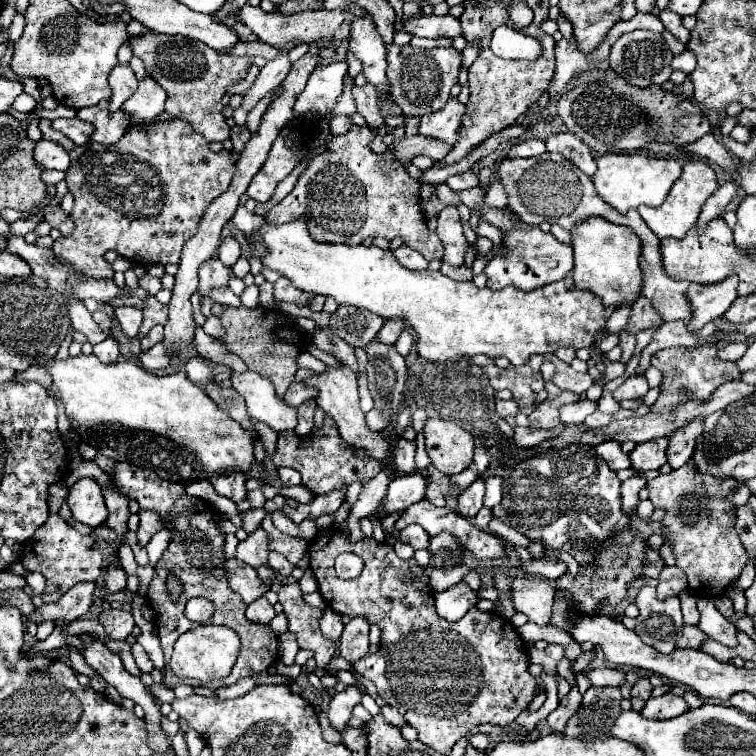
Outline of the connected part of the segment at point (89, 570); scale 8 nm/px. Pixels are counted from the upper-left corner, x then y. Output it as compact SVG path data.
M50 514L50 518L36 530L36 534L24 542L22 546L22 564L30 572L40 572L46 576L46 590L42 592L44 604L56 602L62 594L66 594L72 586L78 582L86 580L98 580L102 574L102 566L88 566L90 564L100 564L102 556L96 546L96 542L90 535L83 536L74 530L67 529L66 521L62 520L58 514Z

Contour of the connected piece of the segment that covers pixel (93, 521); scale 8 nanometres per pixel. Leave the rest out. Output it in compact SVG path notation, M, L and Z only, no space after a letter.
M82 478L72 486L68 494L68 504L74 520L84 522L92 528L104 524L108 518L108 508L104 504L102 488L94 478Z

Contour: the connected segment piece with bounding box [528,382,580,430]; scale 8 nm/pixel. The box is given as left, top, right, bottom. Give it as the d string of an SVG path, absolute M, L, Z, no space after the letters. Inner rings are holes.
M546 382L544 384L544 390L548 392L548 398L538 404L530 414L528 414L528 420L530 420L530 426L536 428L536 430L552 430L556 428L560 422L560 406L562 404L570 404L570 402L576 402L580 396L570 392L570 390L562 390L558 388L554 382Z

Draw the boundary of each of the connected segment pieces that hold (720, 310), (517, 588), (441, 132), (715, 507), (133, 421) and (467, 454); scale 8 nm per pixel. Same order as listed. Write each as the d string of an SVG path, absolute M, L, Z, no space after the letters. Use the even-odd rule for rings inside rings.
M736 274L724 278L722 282L716 282L716 284L698 285L690 283L687 296L689 301L692 302L694 318L688 324L688 330L694 332L694 330L702 328L704 324L724 316L724 312L730 308L730 304L738 296L736 286L738 286Z
M518 576L512 580L512 600L518 612L524 612L538 626L550 624L554 608L554 582Z
M450 98L442 110L422 116L418 130L422 136L434 136L448 144L456 144L460 138L458 132L462 128L464 114L466 114L466 106L460 104L456 98Z
M686 462L684 466L680 466L678 470L672 470L670 474L660 474L654 480L646 482L646 488L650 492L648 500L654 504L654 508L662 508L666 512L666 516L662 518L662 526L666 528L664 532L664 542L672 548L672 554L676 558L676 566L684 570L686 578L688 578L688 588L694 592L710 592L712 598L720 596L720 592L724 588L728 588L742 572L742 568L748 562L748 554L734 530L736 524L736 504L732 504L730 500L726 500L726 496L730 492L734 492L738 488L740 482L736 482L734 478L716 478L710 474L702 474L698 472L694 462Z
M80 354L76 358L68 356L66 360L50 360L44 364L44 368L54 380L58 398L66 406L72 428L80 436L84 436L84 442L94 446L100 454L110 456L116 462L150 468L160 478L178 484L208 480L216 474L226 474L232 470L244 474L250 472L258 432L248 430L236 420L232 420L212 402L212 398L200 386L190 382L184 372L176 372L170 376L154 376L128 360L116 364L102 364L94 354Z
M428 420L424 426L426 450L436 470L442 474L460 474L472 464L474 440L458 424L448 420Z

